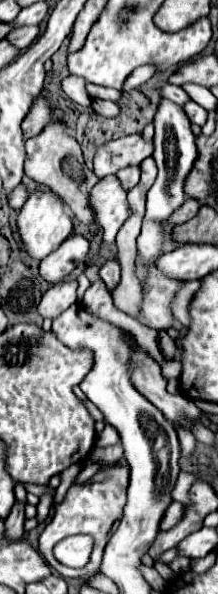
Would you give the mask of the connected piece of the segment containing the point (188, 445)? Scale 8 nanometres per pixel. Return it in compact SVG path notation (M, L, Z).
M177 427L177 435L179 435L179 443L181 443L181 455L191 455L195 451L195 435L183 427Z

